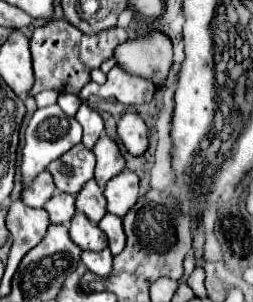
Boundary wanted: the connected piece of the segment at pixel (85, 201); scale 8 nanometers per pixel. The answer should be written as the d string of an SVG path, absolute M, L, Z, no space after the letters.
M95 179L85 183L83 191L77 195L77 209L85 213L93 223L99 223L99 219L107 213L103 189L95 183Z

